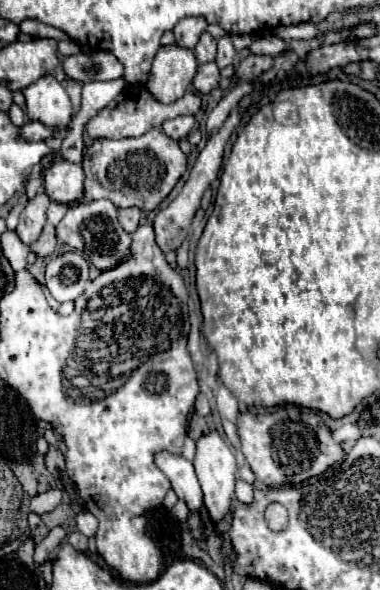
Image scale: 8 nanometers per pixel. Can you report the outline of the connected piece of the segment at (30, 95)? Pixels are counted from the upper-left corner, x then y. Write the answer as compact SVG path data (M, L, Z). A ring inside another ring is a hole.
M51 75L41 77L23 89L27 101L27 115L45 123L47 127L63 129L71 121L71 101L65 87Z

